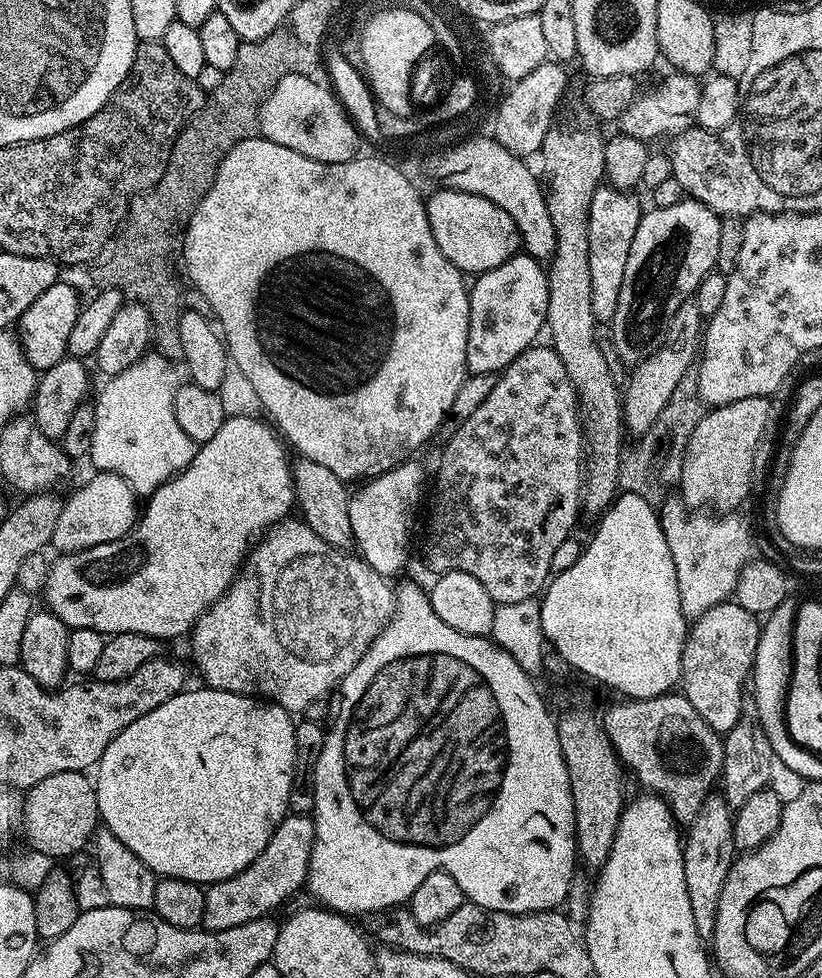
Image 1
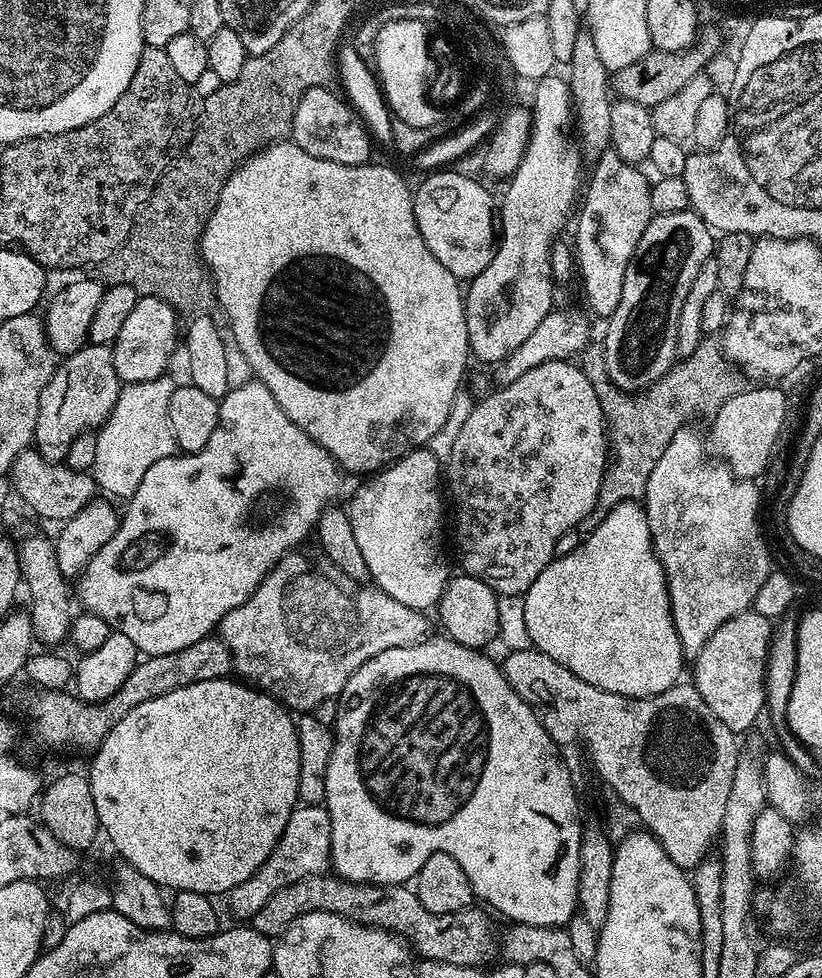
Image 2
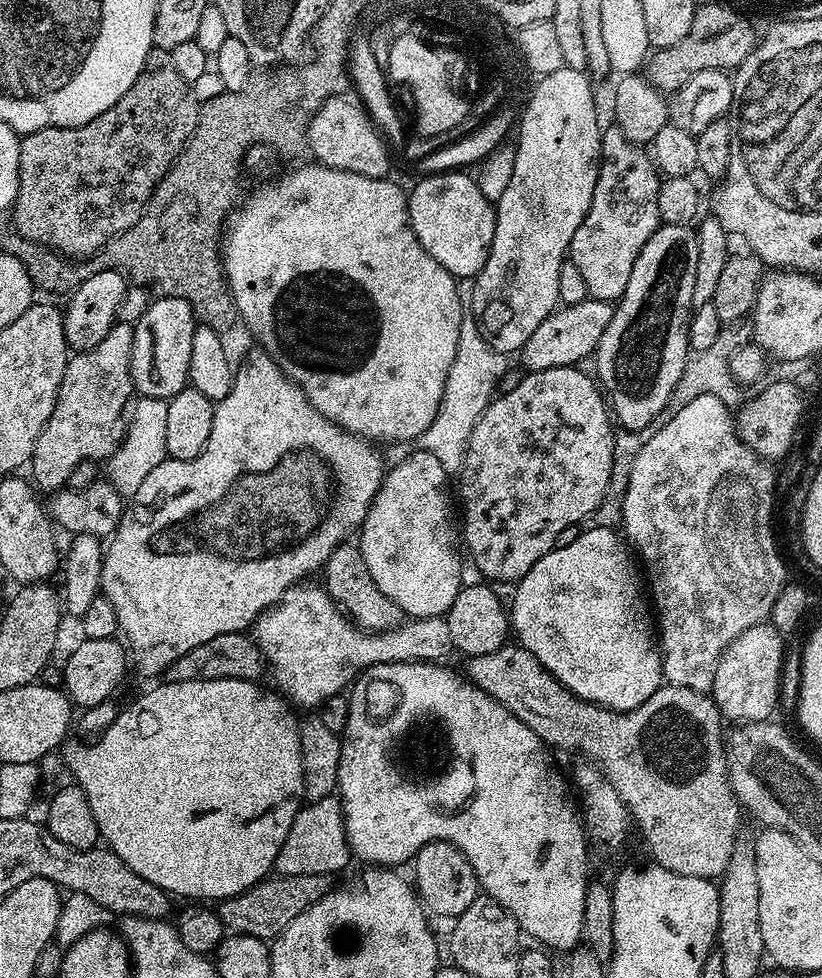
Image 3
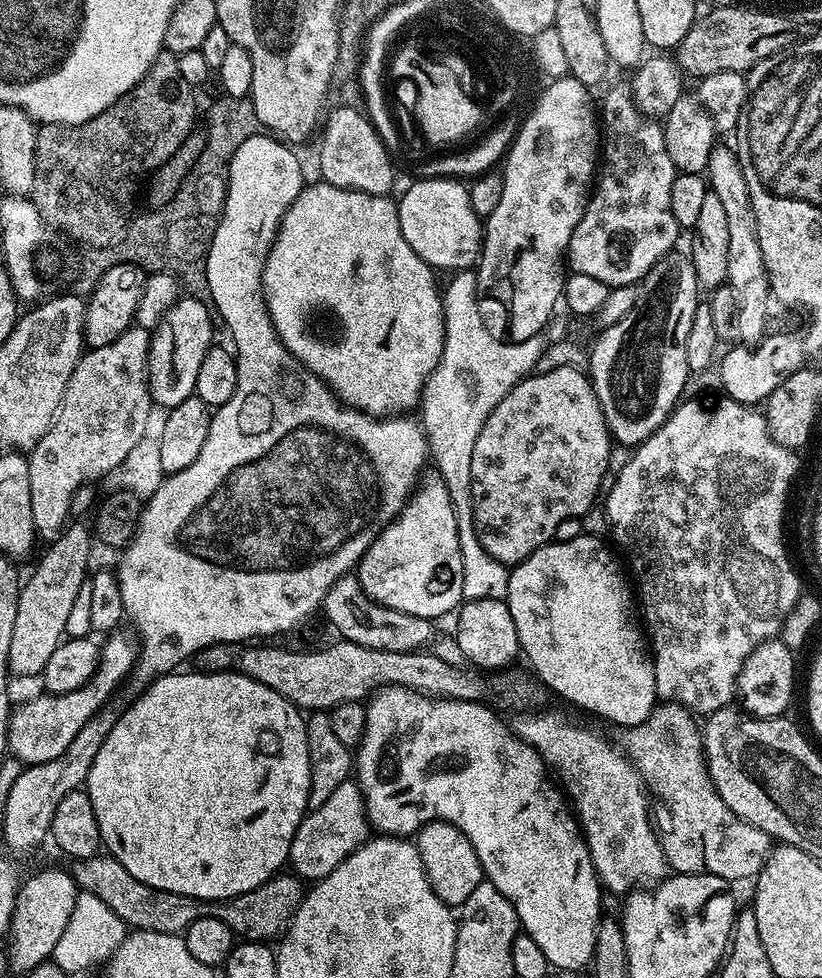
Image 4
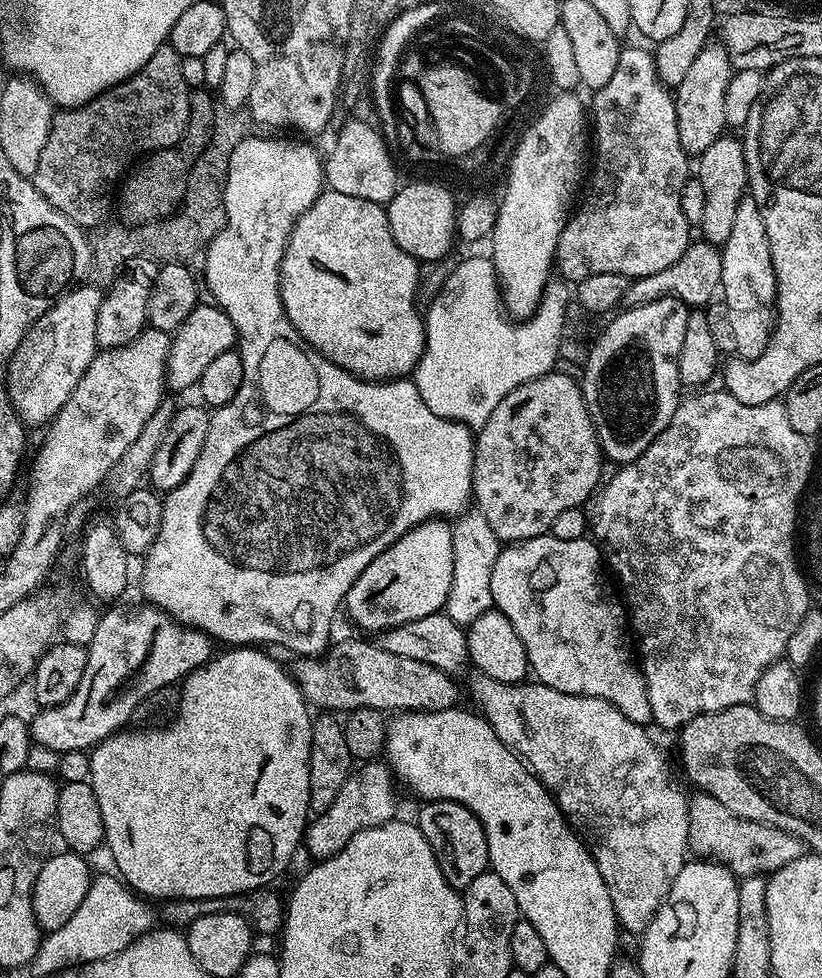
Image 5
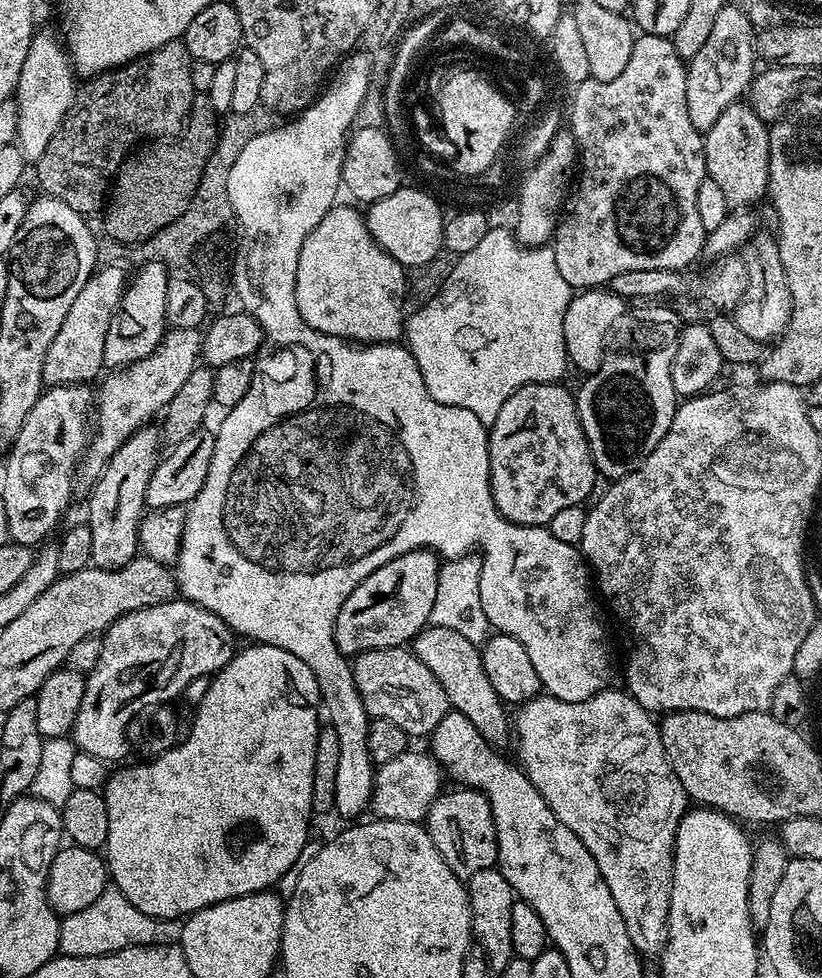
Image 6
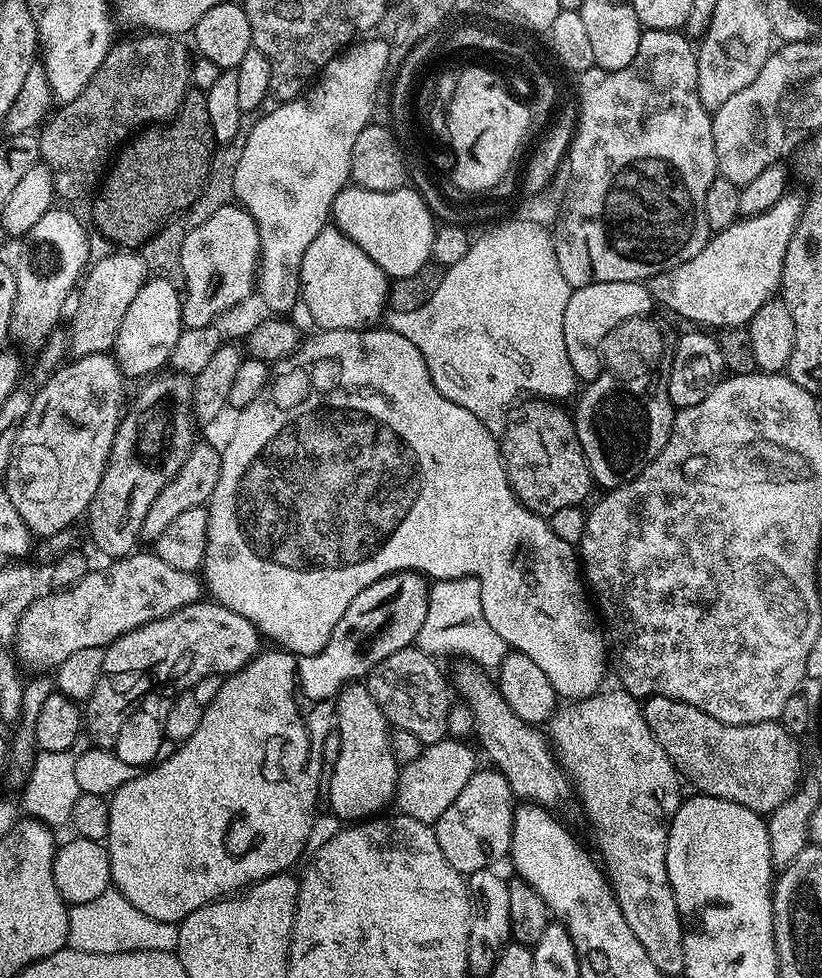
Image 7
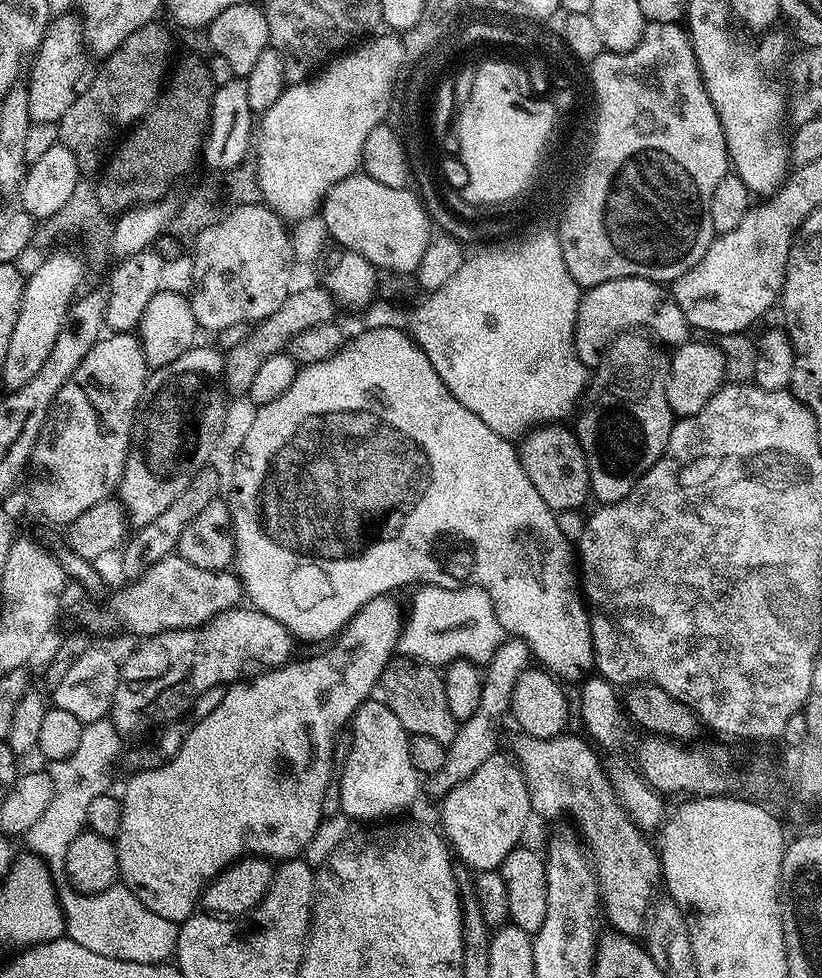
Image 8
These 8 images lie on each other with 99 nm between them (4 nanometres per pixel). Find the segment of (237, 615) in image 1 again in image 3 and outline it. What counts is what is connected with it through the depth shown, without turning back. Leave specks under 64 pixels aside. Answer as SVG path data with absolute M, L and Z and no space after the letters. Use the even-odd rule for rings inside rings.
M304 582L291 588L274 607L265 610L254 625L254 639L270 669L270 676L272 672L273 678L276 679L275 687L293 705L301 704L302 707L308 708L304 710L315 709L330 697L341 695L353 683L357 673L375 664L392 664L396 660L440 662L445 659L443 656L453 655L454 652L450 626L444 616L408 618L395 628L372 632L356 627L330 599L323 587L316 585L315 588L312 582Z

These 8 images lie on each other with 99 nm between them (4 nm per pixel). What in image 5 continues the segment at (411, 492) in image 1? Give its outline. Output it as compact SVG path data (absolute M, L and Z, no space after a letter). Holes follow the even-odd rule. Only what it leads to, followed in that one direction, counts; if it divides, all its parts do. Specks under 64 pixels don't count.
M433 518L414 526L402 538L398 538L389 548L382 550L362 574L350 586L346 601L348 616L361 628L361 633L379 634L388 632L392 628L398 628L408 622L414 622L418 618L426 618L426 614L434 614L441 611L449 603L452 595L452 583L454 582L454 542L452 541L452 529L443 519Z

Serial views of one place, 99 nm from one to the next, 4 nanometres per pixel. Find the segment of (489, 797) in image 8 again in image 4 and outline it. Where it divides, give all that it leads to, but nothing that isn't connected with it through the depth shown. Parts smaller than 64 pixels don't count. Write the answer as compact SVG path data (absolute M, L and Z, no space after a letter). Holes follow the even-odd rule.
M431 820L429 824L423 824L419 832L415 833L414 843L422 858L426 878L434 894L438 894L442 902L450 906L462 906L475 888L485 883L482 862L478 862L478 854L474 846L470 846L470 838L466 838L466 834L458 826L445 820Z

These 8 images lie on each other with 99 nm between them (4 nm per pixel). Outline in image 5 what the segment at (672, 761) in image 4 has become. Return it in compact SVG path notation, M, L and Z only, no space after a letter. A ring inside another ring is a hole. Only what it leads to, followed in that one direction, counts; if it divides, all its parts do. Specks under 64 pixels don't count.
M707 794L693 795L688 801L688 846L691 855L723 864L737 878L764 876L806 855L806 845L794 834L778 830L772 824L759 824L735 816L718 798Z

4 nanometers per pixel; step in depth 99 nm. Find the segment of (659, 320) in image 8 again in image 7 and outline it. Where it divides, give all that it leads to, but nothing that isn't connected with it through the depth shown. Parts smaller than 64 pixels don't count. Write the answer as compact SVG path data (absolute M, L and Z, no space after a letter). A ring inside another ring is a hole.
M631 280L630 282L594 282L581 288L574 288L566 302L566 315L562 320L562 334L569 346L576 344L600 345L626 318L649 315L654 308L654 301L647 283Z

